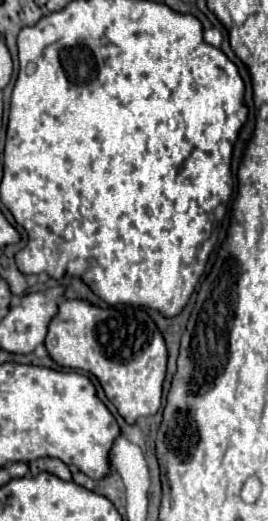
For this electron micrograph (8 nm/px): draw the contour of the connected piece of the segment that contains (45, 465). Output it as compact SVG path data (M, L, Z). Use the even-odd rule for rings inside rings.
M39 458L39 460L33 460L33 462L29 462L29 470L31 470L33 476L41 474L41 472L49 472L49 474L59 476L61 480L71 480L71 472L69 472L67 464L63 464L57 458Z

